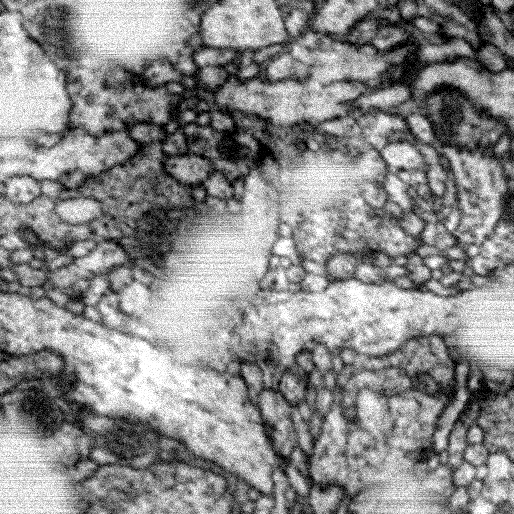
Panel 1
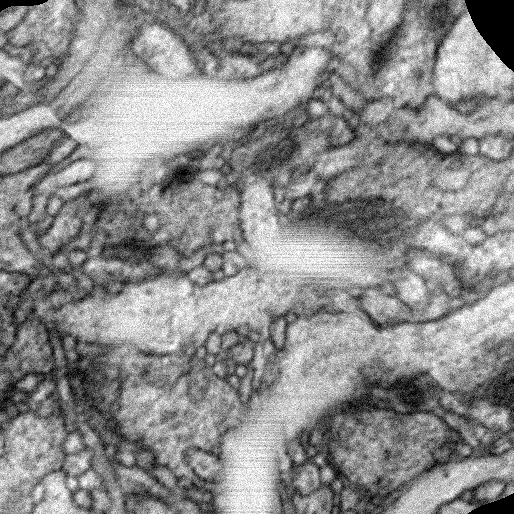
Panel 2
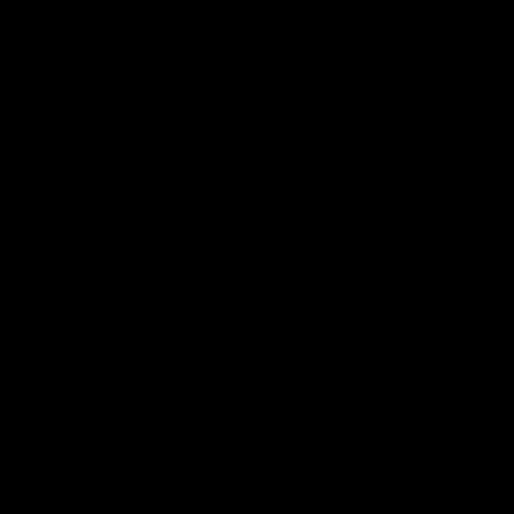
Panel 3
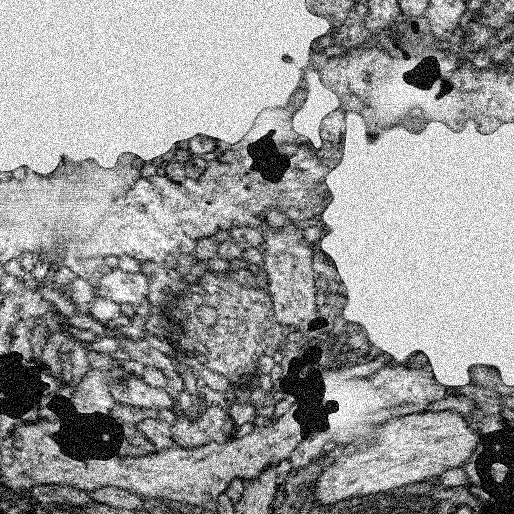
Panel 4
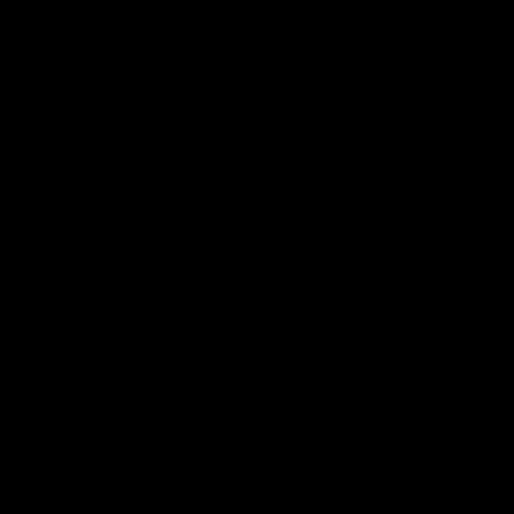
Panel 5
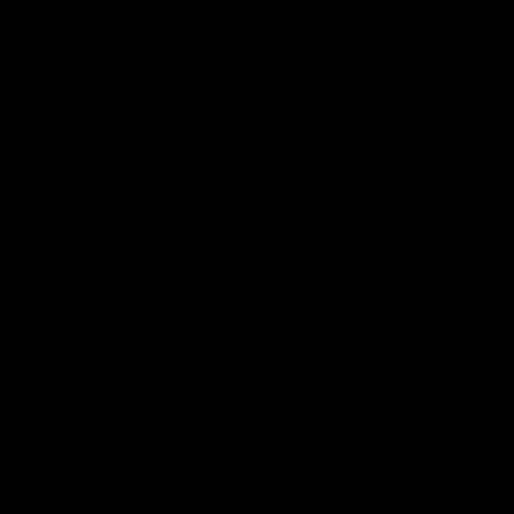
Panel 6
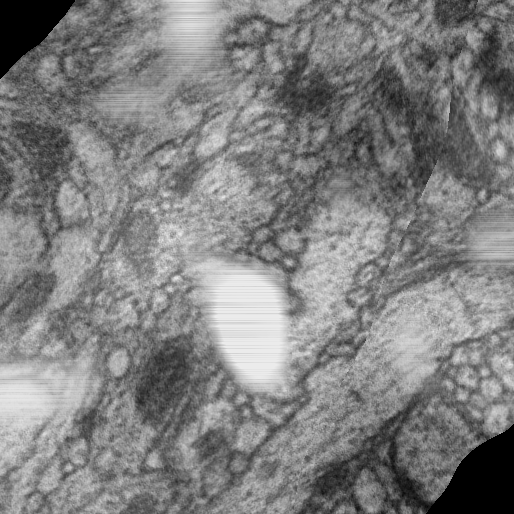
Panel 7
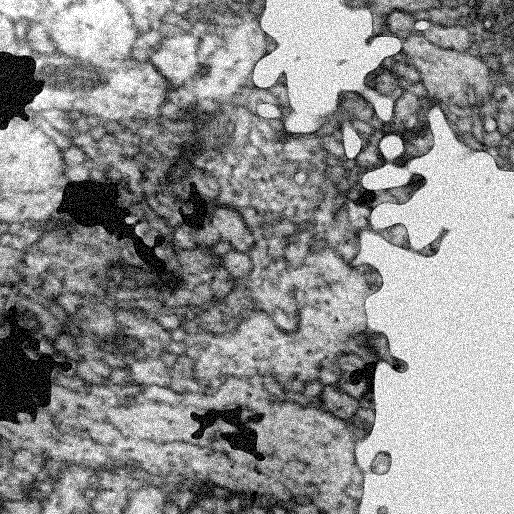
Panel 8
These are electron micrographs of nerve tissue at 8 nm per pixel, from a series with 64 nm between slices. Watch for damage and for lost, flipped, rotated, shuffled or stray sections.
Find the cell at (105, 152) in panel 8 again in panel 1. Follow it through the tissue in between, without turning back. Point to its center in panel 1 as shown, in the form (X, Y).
(218, 186)

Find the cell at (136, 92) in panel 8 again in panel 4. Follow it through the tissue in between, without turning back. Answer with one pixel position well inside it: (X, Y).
(54, 453)

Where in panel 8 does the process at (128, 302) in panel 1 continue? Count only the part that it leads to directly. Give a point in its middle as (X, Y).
(152, 370)

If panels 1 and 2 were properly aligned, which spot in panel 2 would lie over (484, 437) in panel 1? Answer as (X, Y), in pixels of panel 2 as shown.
(63, 452)

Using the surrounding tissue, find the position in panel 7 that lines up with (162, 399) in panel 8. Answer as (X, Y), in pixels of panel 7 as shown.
(285, 440)

